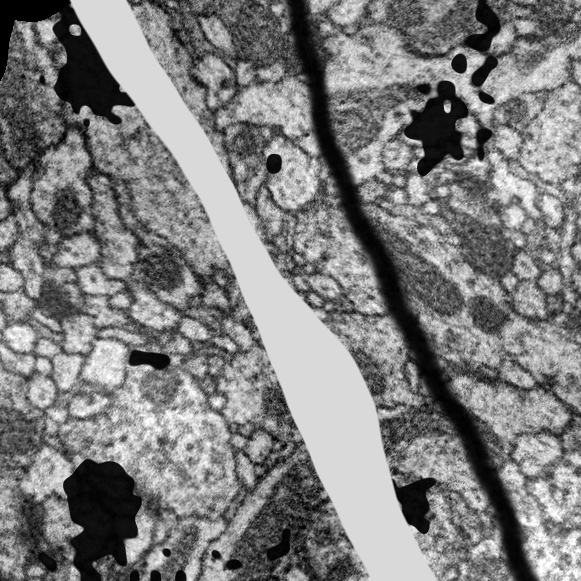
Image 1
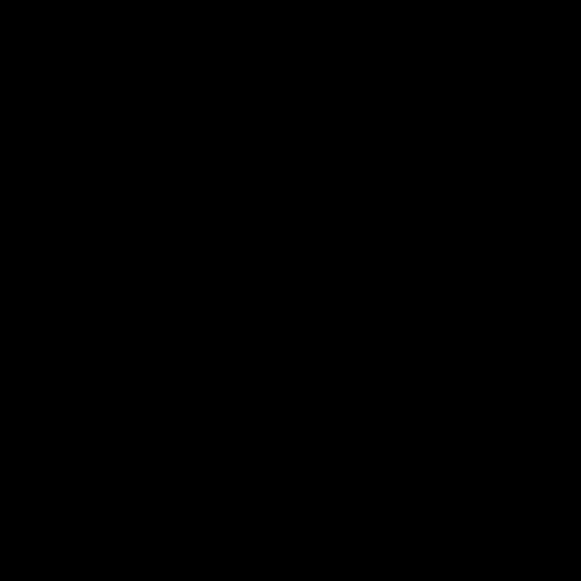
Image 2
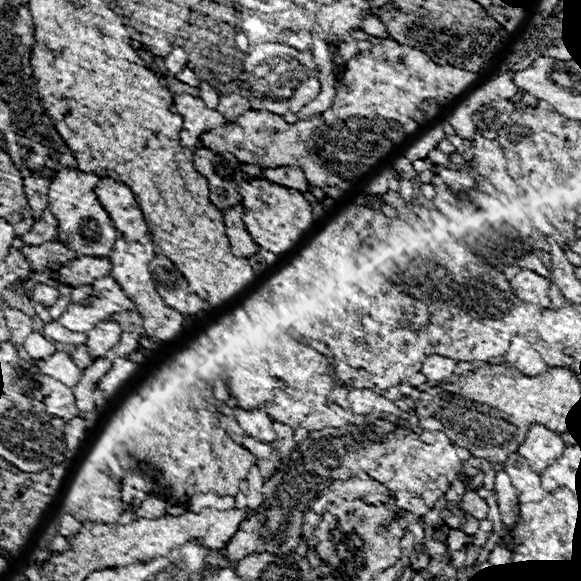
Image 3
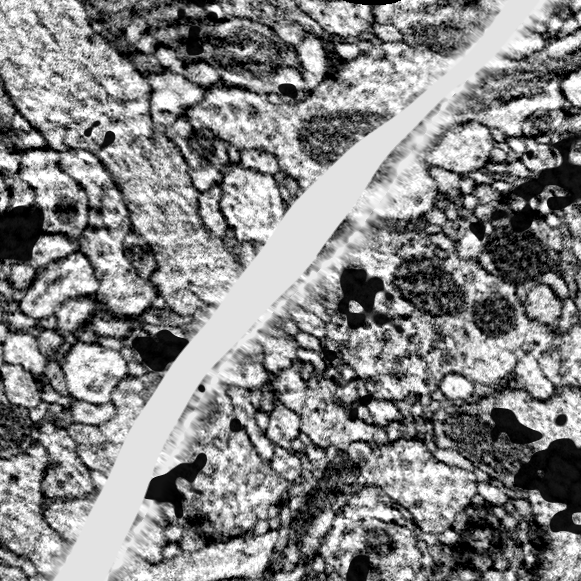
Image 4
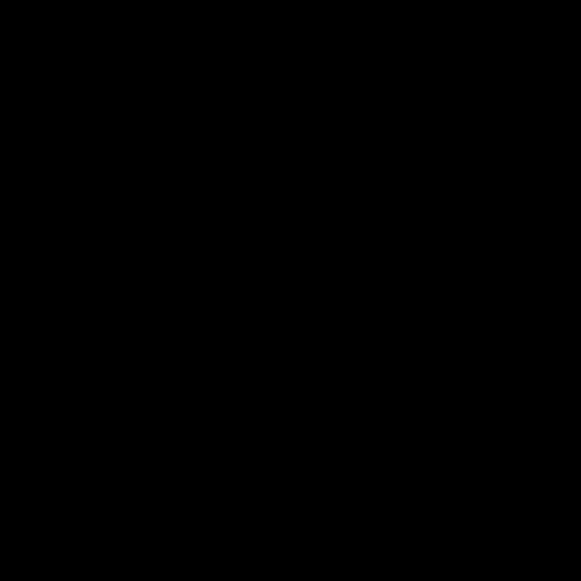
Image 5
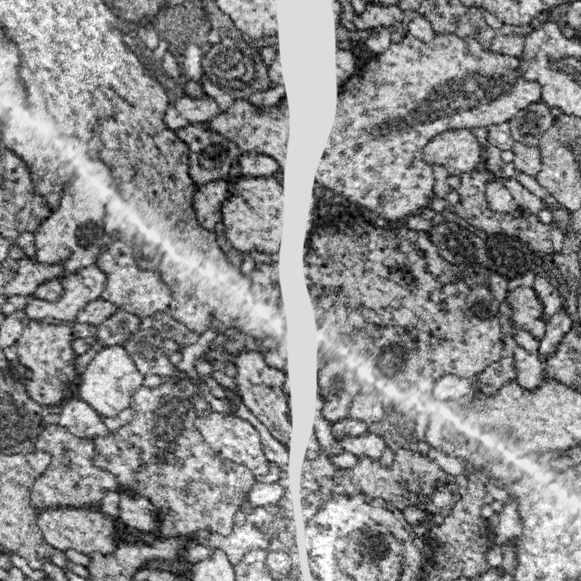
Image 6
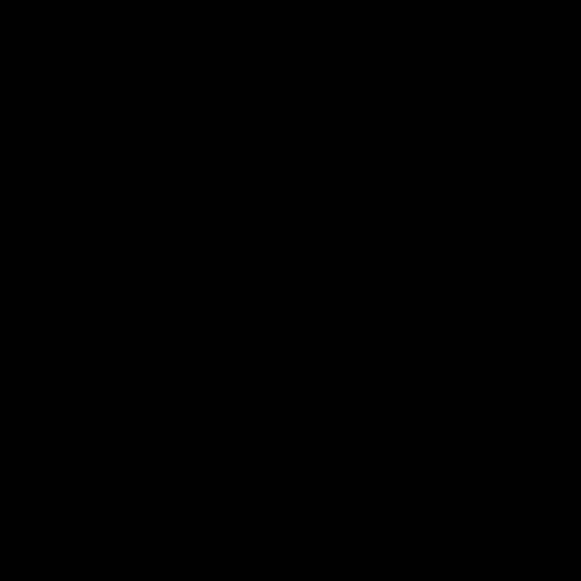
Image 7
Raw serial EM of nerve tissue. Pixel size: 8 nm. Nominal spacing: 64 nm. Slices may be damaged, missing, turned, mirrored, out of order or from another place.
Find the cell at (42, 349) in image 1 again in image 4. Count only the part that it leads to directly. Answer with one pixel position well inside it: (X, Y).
(48, 343)

